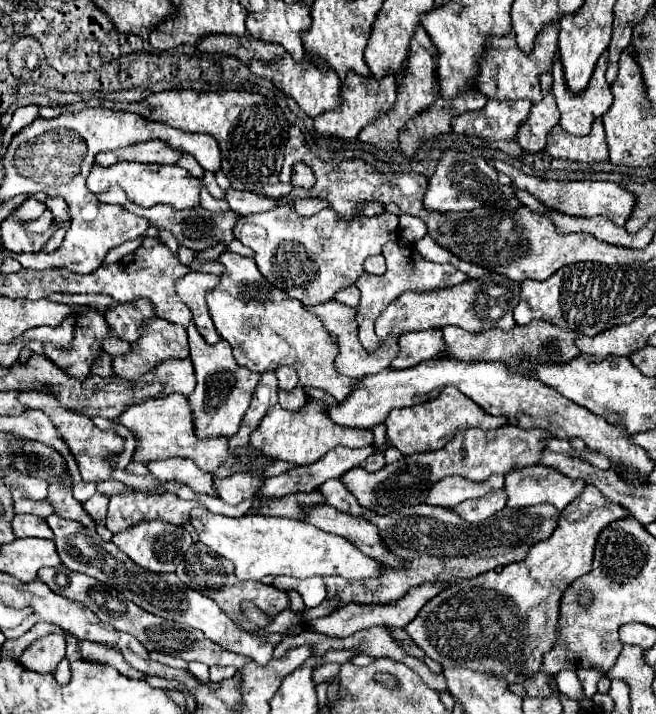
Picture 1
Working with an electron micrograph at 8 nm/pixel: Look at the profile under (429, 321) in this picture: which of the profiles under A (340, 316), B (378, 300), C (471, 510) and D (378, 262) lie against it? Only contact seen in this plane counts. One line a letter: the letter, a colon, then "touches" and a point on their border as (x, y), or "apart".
A: touches (389, 335)
B: touches (410, 291)
C: apart
D: apart

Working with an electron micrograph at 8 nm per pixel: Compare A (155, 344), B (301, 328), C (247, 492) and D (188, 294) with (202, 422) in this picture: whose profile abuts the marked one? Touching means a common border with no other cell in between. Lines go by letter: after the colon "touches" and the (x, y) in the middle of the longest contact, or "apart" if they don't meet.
A: touches (188, 342)
B: touches (236, 361)
C: apart
D: touches (202, 334)

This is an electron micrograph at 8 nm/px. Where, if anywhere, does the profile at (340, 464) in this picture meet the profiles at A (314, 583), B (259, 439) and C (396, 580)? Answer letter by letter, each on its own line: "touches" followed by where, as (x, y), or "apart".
A: apart
B: touches (331, 450)
C: touches (328, 480)

